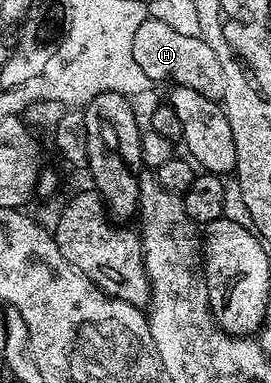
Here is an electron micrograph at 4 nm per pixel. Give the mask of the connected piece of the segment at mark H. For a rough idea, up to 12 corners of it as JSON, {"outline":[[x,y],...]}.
{"outline":[[149,18],[132,58],[151,82],[221,101],[224,70],[201,36]]}

